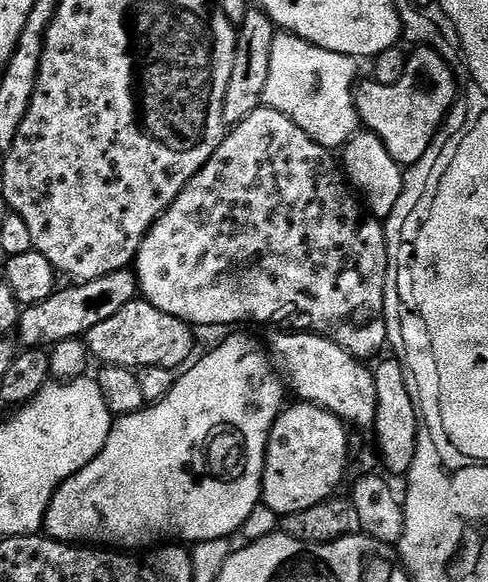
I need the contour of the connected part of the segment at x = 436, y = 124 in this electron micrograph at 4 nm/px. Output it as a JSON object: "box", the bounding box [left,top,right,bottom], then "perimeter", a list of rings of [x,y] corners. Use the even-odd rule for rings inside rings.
{"box":[355,46,457,166],"perimeter":[[[430,46],[418,50],[420,52],[410,53],[407,73],[401,82],[385,86],[367,78],[355,89],[355,109],[359,111],[360,121],[366,131],[378,134],[381,142],[385,142],[385,150],[389,150],[401,166],[420,163],[432,151],[431,143],[436,143],[448,112],[457,104],[457,81],[446,59],[442,55],[439,57],[440,53]]]}

